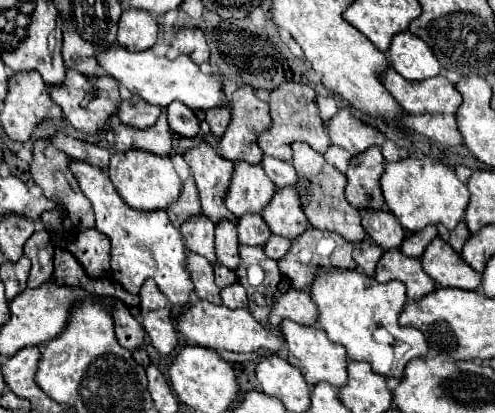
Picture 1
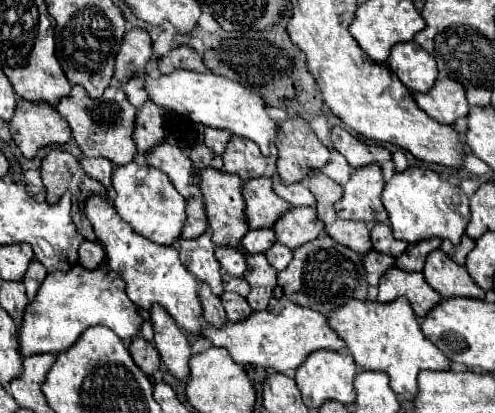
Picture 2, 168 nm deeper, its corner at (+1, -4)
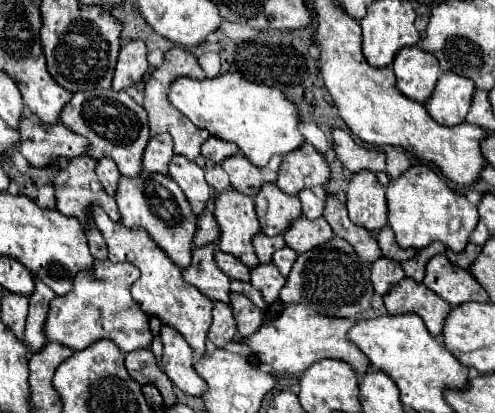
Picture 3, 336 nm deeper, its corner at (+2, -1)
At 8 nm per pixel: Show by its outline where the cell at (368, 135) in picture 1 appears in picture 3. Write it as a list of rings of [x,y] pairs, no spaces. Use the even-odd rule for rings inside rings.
[[[333,129],[333,149],[343,167],[347,167],[351,173],[385,171],[385,153],[355,143],[343,129]]]

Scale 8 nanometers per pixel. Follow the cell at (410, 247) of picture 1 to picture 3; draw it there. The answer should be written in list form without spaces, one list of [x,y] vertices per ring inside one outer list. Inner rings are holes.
[[[433,243],[433,245],[427,245],[425,249],[417,251],[417,257],[401,263],[405,275],[411,277],[411,279],[415,279],[417,283],[421,283],[421,281],[423,281],[423,275],[425,275],[425,265],[427,265],[427,261],[429,261],[431,257],[439,255],[439,253],[445,253],[445,245],[441,245],[441,243]]]

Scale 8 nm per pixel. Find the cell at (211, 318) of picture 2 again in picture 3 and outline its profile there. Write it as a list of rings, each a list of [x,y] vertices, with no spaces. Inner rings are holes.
[[[217,305],[213,309],[213,323],[209,329],[209,339],[215,347],[225,347],[231,343],[237,335],[237,321],[233,317],[233,311],[229,305]]]

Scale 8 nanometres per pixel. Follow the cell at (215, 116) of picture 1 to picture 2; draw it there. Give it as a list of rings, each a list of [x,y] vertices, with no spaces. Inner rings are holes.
[[[206,128],[204,130],[204,144],[214,150],[216,154],[222,154],[224,148],[226,148],[226,142],[230,140],[230,132],[224,132],[224,130],[214,130],[214,128]]]

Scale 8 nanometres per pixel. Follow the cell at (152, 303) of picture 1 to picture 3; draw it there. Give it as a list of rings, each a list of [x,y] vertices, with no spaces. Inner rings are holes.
[[[167,325],[161,327],[159,337],[163,341],[161,369],[165,371],[165,375],[183,393],[201,397],[207,391],[207,385],[193,369],[193,349],[189,349],[189,345],[185,345],[185,339],[181,337],[181,333],[167,329]]]

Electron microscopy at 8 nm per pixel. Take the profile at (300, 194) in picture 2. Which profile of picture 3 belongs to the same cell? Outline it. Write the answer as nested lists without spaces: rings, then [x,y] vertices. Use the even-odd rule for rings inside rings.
[[[305,189],[299,193],[299,199],[303,203],[303,213],[307,219],[319,219],[323,215],[323,209],[325,209],[325,201],[319,199],[313,191]]]

